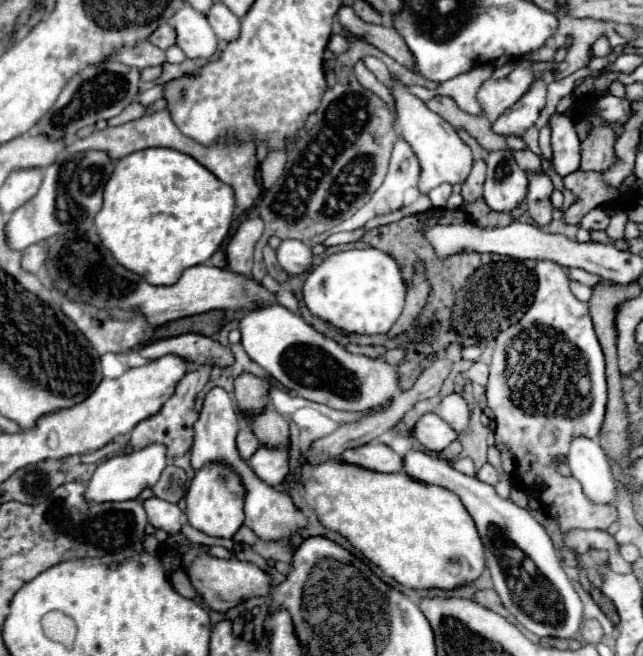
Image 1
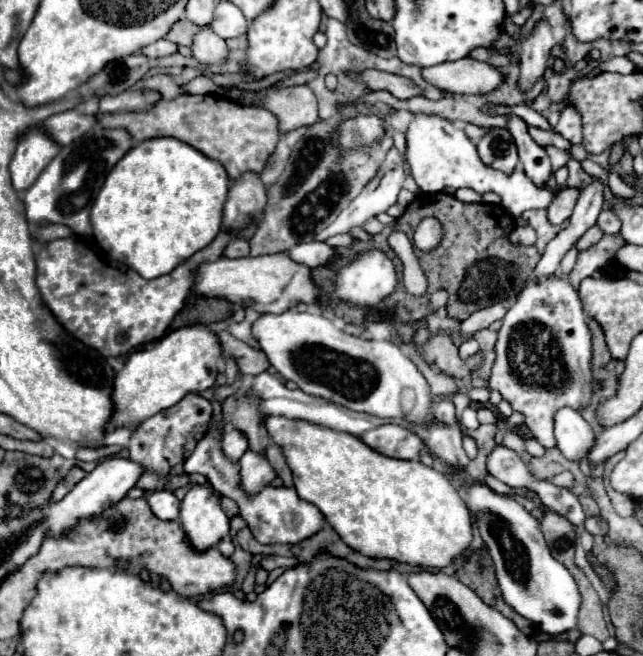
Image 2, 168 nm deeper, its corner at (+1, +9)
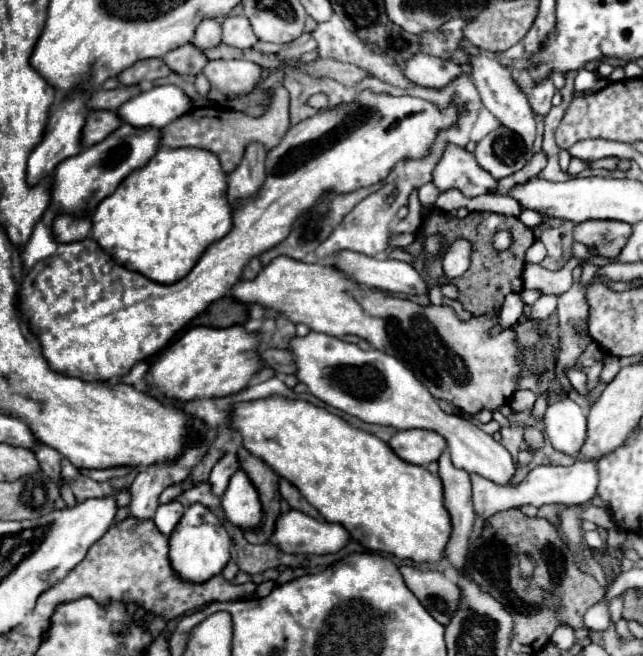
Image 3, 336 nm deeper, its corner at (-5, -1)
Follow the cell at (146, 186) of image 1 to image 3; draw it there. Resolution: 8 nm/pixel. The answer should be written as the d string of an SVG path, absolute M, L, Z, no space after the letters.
M160 148L144 168L126 176L118 188L98 204L92 214L92 238L120 266L140 272L154 282L174 284L194 268L210 244L230 232L232 208L226 200L226 188L226 174L212 152L200 148Z

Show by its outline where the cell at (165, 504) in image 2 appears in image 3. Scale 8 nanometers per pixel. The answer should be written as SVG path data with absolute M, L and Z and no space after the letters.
M172 500L168 504L158 506L156 516L154 516L154 524L162 534L170 534L182 514L184 514L184 506L178 500Z

